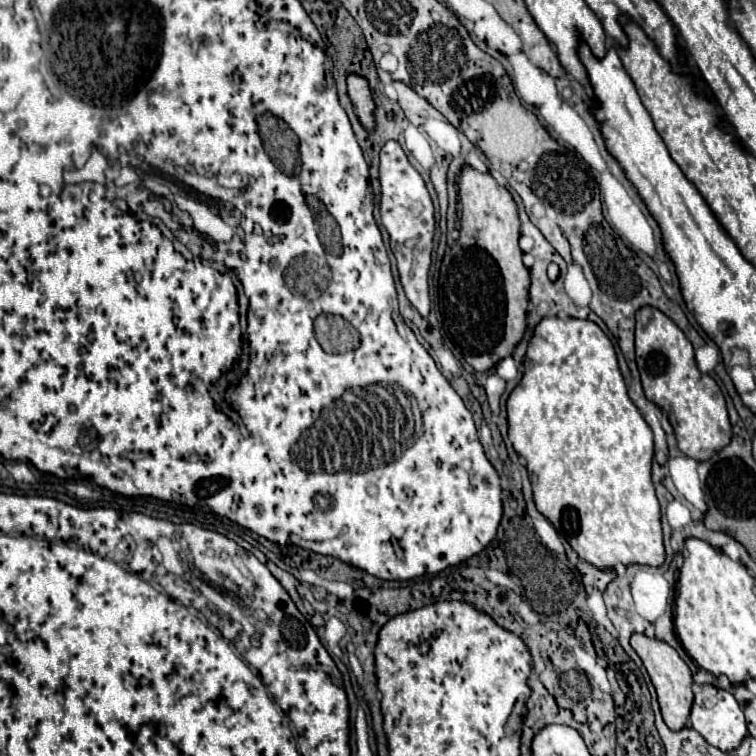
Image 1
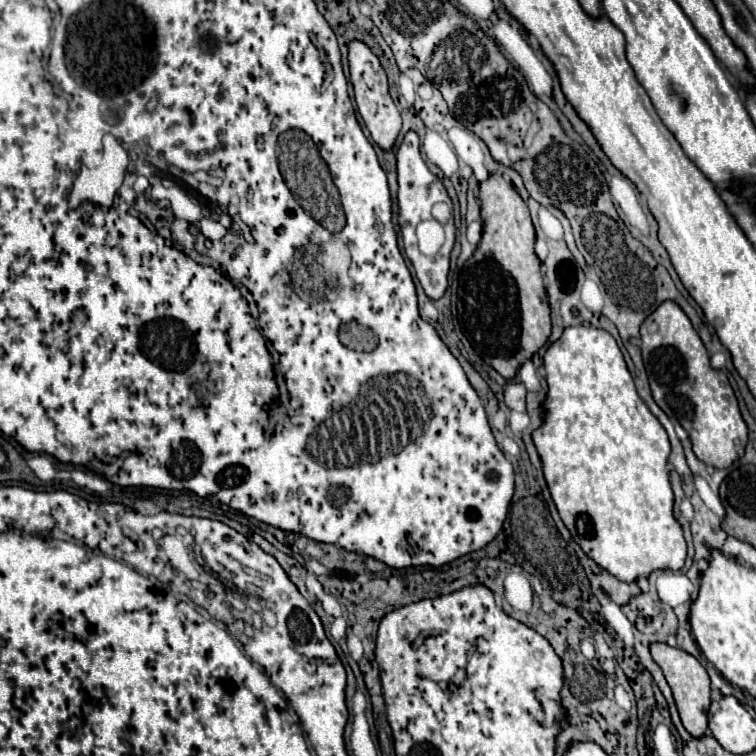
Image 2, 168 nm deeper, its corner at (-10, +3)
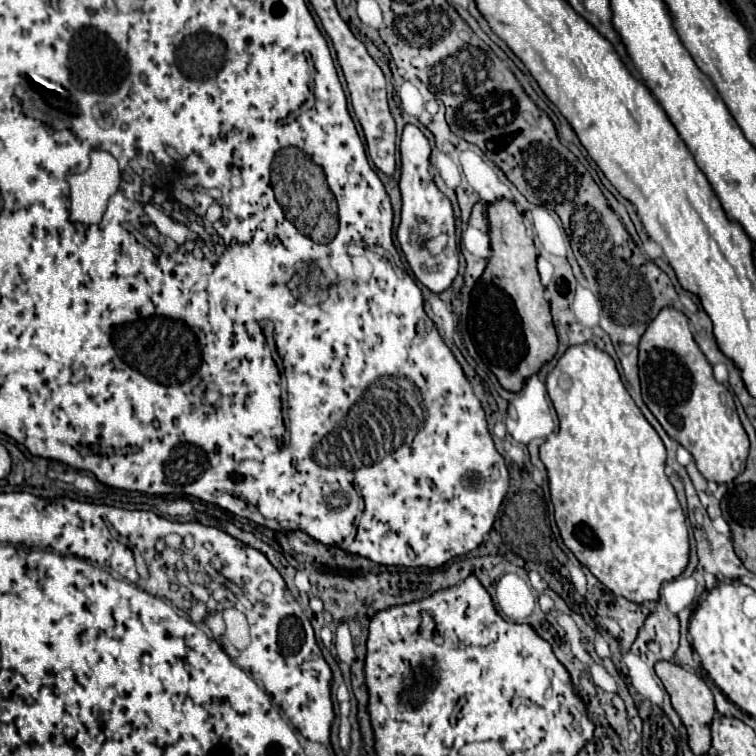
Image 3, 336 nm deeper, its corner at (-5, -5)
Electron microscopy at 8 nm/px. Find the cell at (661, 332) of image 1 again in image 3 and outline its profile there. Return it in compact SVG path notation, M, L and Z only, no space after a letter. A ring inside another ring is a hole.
M663 308L659 316L645 330L639 344L639 378L641 378L643 402L653 412L653 416L661 422L669 438L673 438L693 454L699 472L707 480L717 484L727 484L743 472L749 454L749 438L737 416L733 396L723 384L719 384L713 378L713 366L707 362L705 354L693 340L693 334L689 330L689 318L681 310Z

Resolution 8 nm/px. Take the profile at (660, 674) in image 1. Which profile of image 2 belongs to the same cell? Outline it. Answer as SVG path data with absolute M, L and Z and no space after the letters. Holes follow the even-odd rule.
M656 642L650 646L650 654L654 658L654 662L662 668L666 682L672 688L674 694L674 702L680 714L680 720L684 724L684 728L692 734L692 736L702 736L708 728L708 720L706 720L706 712L708 712L708 704L710 704L710 678L704 670L704 666L688 652L680 650L680 648L672 648L664 642Z

